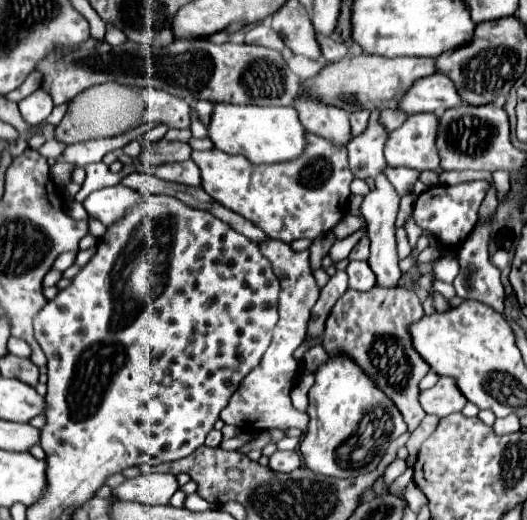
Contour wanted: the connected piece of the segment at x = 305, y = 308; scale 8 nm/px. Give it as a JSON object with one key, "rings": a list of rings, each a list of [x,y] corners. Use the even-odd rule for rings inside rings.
{"rings":[[[273,239],[261,241],[259,249],[261,249],[261,255],[271,261],[271,267],[281,283],[279,305],[277,305],[279,321],[273,329],[271,345],[267,347],[261,363],[241,381],[239,389],[233,393],[227,407],[221,411],[221,419],[227,425],[235,425],[243,431],[291,429],[291,427],[299,427],[301,431],[307,431],[309,415],[293,407],[289,393],[295,385],[295,371],[297,371],[297,379],[301,377],[301,367],[299,367],[299,361],[293,357],[293,353],[307,335],[307,323],[309,323],[311,307],[315,305],[319,297],[319,287],[309,267],[309,251],[297,253],[289,245],[281,241],[273,241]]]}

